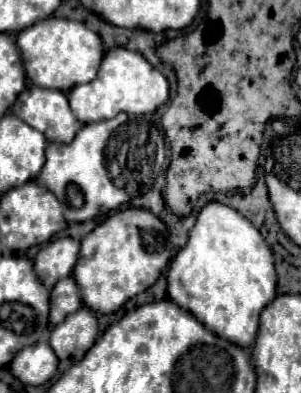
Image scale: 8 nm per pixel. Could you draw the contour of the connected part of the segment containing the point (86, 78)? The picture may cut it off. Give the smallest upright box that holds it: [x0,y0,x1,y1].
[17,16,103,90]

